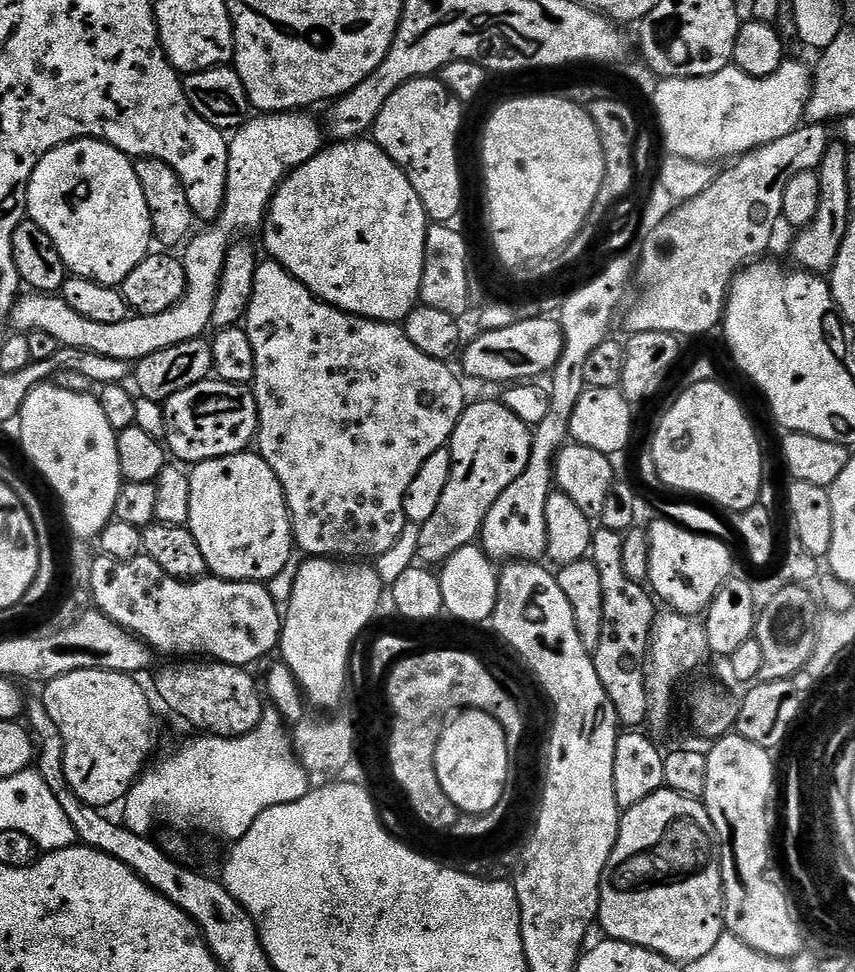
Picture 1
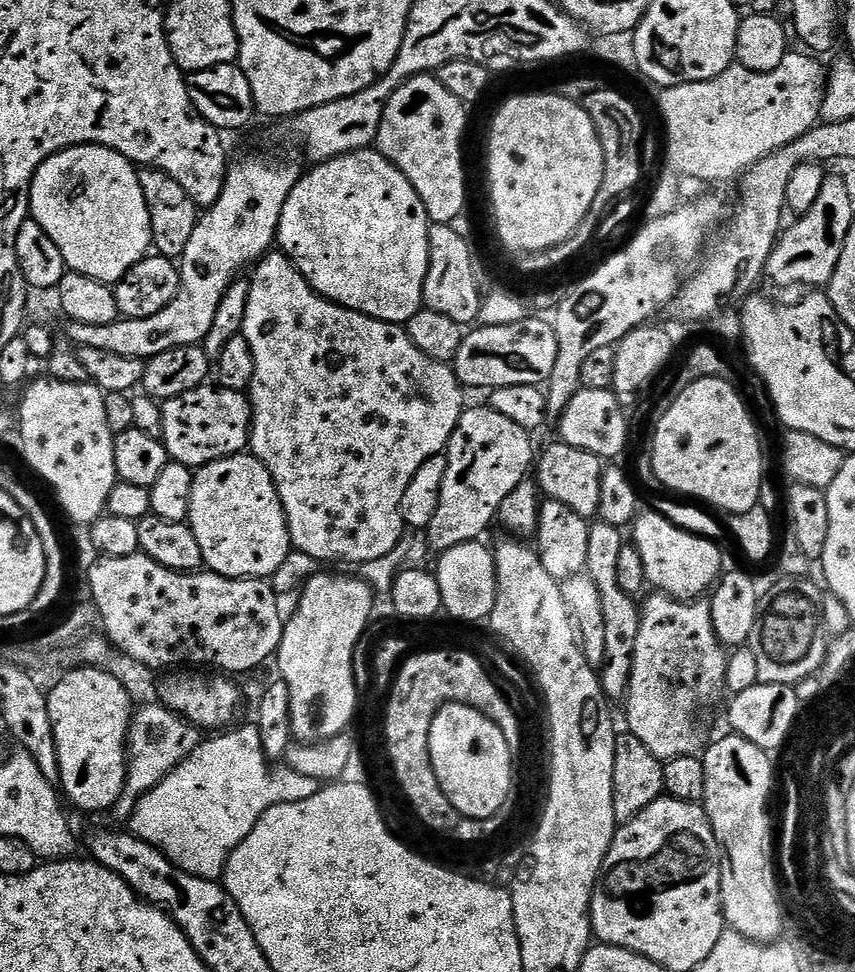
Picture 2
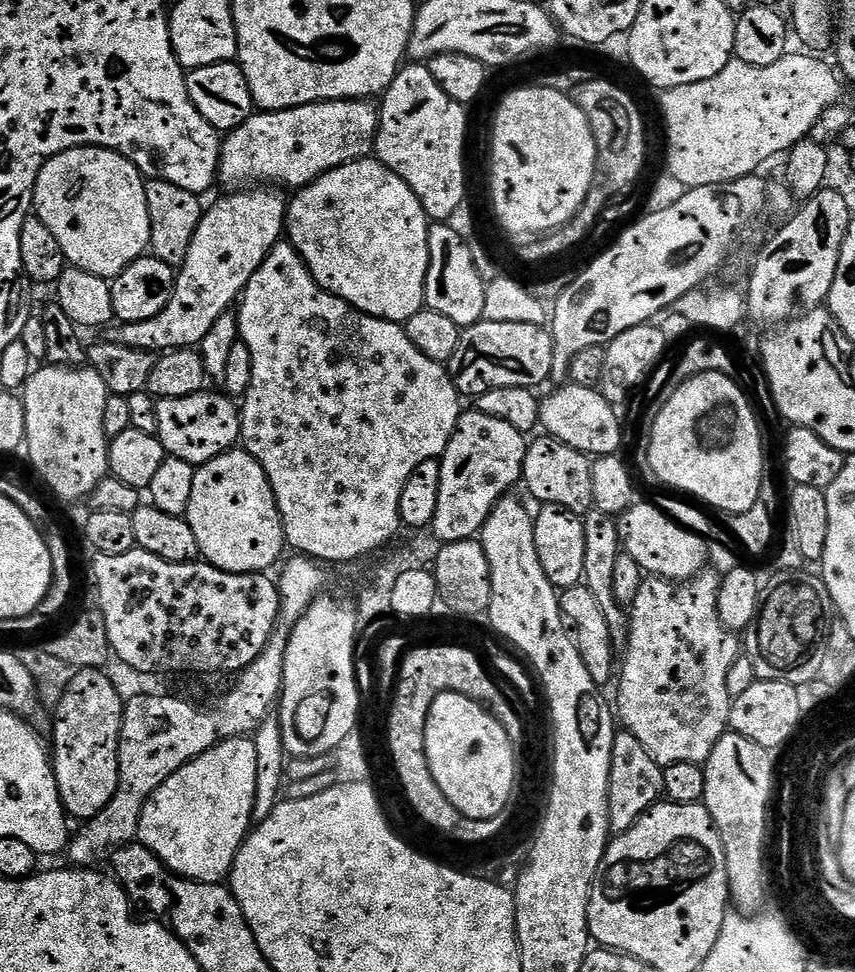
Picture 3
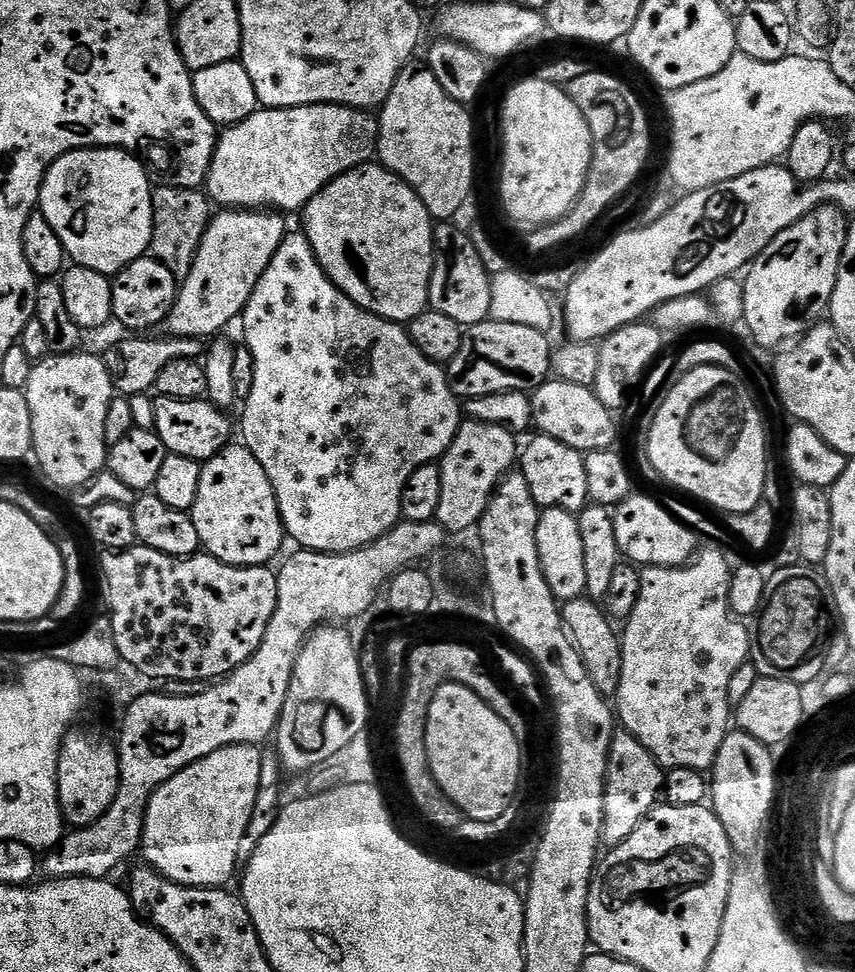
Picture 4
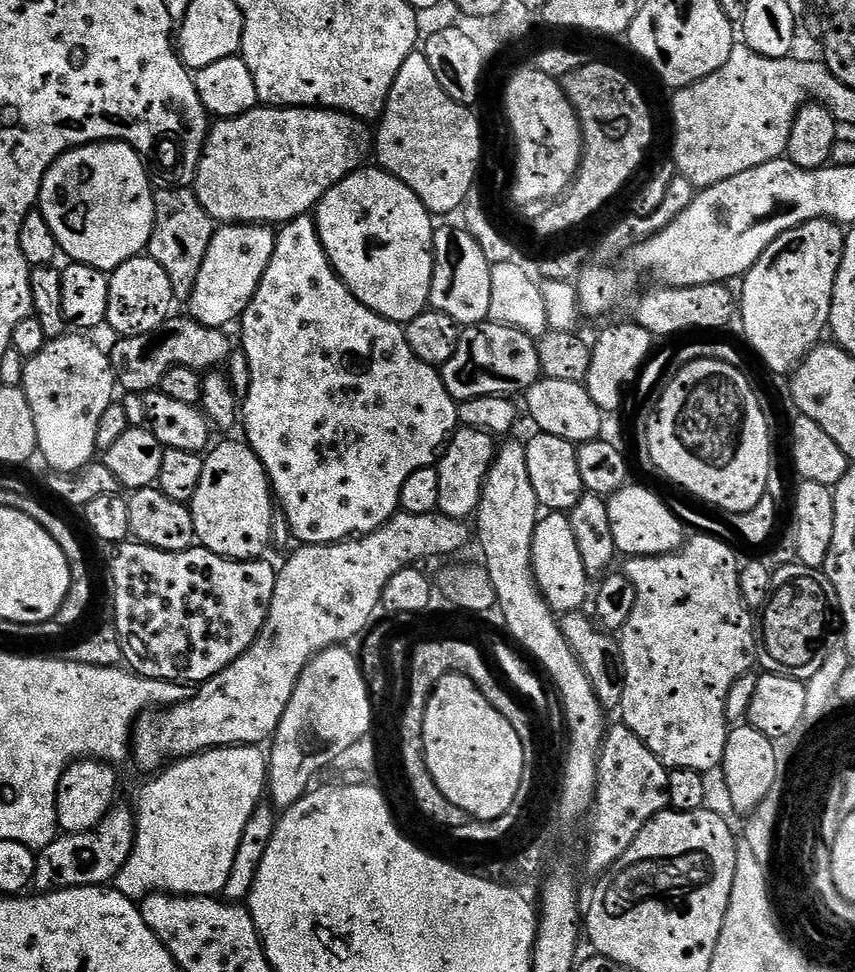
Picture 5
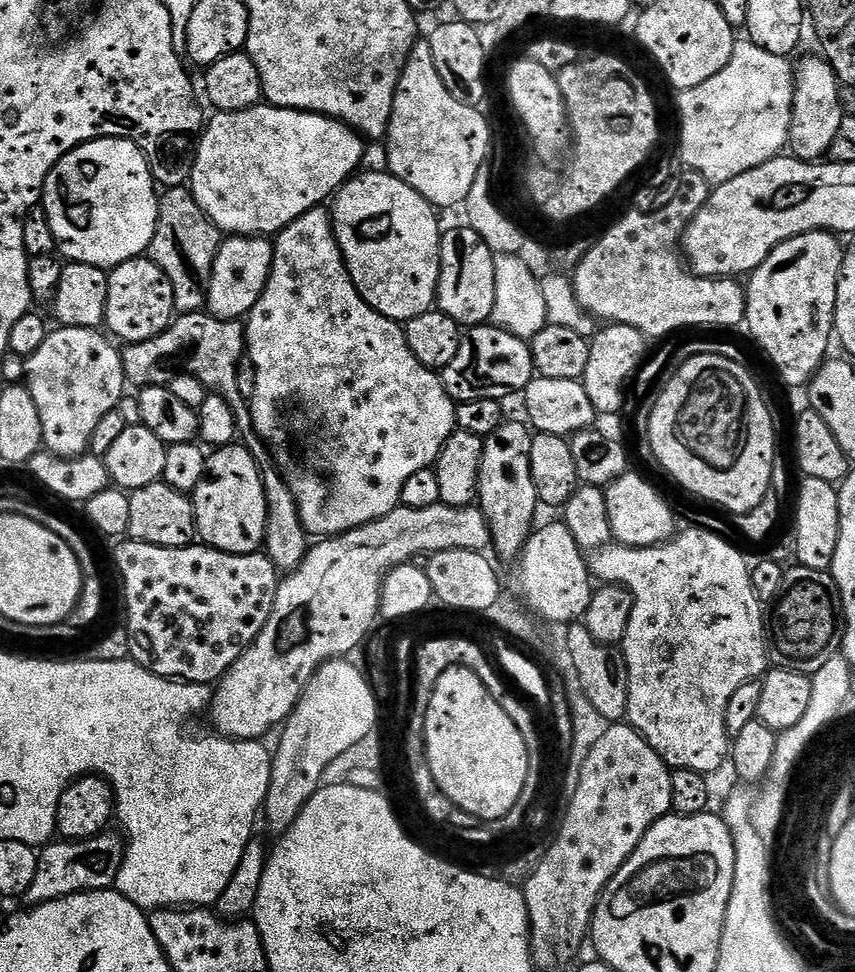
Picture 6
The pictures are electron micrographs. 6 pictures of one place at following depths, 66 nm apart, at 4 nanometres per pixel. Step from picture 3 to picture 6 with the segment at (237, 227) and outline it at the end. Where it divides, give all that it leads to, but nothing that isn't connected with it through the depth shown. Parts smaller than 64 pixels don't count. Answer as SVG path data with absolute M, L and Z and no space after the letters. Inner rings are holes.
M234 236L221 239L220 249L214 258L212 277L208 283L207 311L220 320L240 320L247 317L248 312L262 298L262 290L266 290L266 282L272 269L271 239L263 236Z

